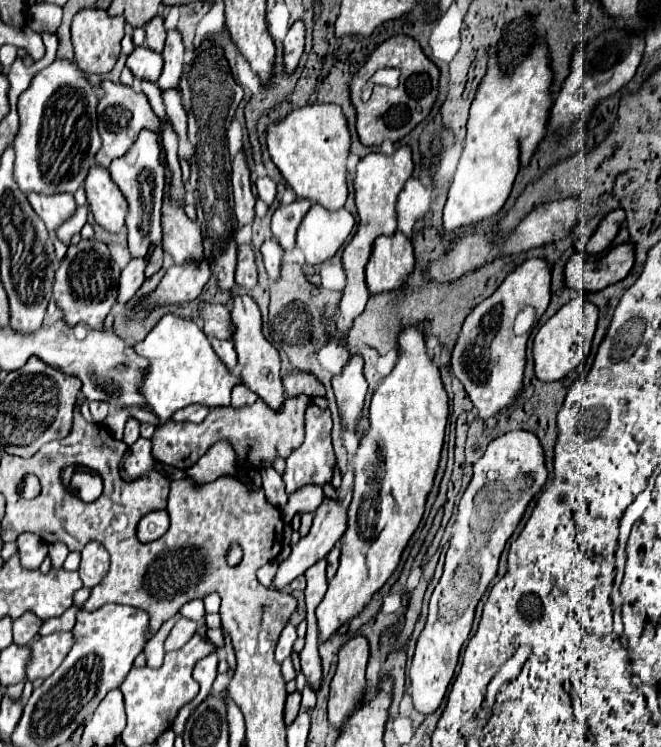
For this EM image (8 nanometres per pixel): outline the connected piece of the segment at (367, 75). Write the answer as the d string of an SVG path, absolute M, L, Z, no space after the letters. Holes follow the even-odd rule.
M397 35L381 43L371 53L367 63L351 77L351 83L349 83L351 105L355 107L355 115L357 115L355 129L357 129L359 141L363 145L381 145L385 139L389 141L403 139L407 133L411 133L417 127L417 123L421 123L429 115L437 99L437 85L439 85L439 69L435 67L433 61L425 57L425 53L421 51L419 43L413 37ZM383 67L397 67L401 71L401 87L395 87L395 89L373 87L369 101L361 101L363 85L373 77L377 69L383 69Z

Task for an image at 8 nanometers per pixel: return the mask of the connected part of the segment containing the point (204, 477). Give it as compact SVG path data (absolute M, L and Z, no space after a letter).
M221 441L215 443L207 455L203 455L193 467L185 471L187 479L193 479L195 483L203 485L209 481L215 481L223 475L235 475L238 471L237 461L235 461L235 451L231 449L229 443Z

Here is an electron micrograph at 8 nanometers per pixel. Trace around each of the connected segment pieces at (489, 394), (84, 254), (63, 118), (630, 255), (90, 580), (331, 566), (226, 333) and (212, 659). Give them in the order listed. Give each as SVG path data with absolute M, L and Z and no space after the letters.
M525 259L517 269L513 269L505 281L497 287L497 291L479 303L465 319L459 337L455 341L451 353L451 373L457 377L469 399L473 401L477 415L481 419L493 417L497 411L507 407L519 393L523 385L523 369L525 369L525 347L527 335L513 333L513 321L517 313L531 305L537 309L537 319L545 313L551 299L551 269L547 259Z
M81 239L77 245L71 245L55 273L53 285L53 299L65 313L65 321L71 327L77 323L87 323L89 327L103 329L103 319L107 317L109 309L113 307L113 299L117 297L117 275L119 265L115 263L115 269L111 267L111 255L105 243Z
M55 59L49 67L35 73L31 79L31 85L27 91L19 95L17 109L19 109L19 121L21 129L15 139L15 181L19 183L23 193L37 191L45 195L53 193L75 193L79 185L85 181L85 175L89 167L95 161L95 153L101 147L101 137L97 133L97 95L87 77L77 69L73 61L67 59Z
M623 243L617 245L609 251L609 255L601 257L599 261L593 263L583 263L583 273L581 279L571 281L569 283L569 263L565 265L563 273L565 273L565 285L567 287L575 287L579 291L601 291L621 279L627 277L627 273L631 271L635 261L635 247L633 243Z
M89 543L83 551L81 551L81 567L79 567L79 575L85 587L93 589L95 585L101 583L101 579L107 575L109 571L109 553L105 547L101 547L101 543Z
M339 543L335 545L335 549L327 555L327 579L333 579L337 573L337 563L339 563Z
M201 305L201 317L199 325L207 335L219 337L219 339L231 339L233 337L233 323L229 305Z
M213 653L213 655L209 655L209 659L201 659L201 663L195 665L193 679L201 685L201 689L199 689L199 695L195 697L195 701L185 705L183 711L193 711L209 695L209 689L211 689L211 685L215 681L215 675L217 675L217 655Z

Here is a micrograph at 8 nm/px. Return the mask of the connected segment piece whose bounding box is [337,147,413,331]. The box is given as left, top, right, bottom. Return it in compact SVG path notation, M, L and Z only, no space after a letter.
M399 147L393 155L369 153L357 165L353 187L355 187L355 205L359 213L359 225L357 225L357 233L341 253L343 269L347 275L343 297L339 301L339 317L337 317L337 327L341 327L341 331L349 331L349 323L353 323L353 319L361 315L361 311L365 309L365 303L369 299L369 289L365 285L365 265L369 261L371 245L379 235L393 235L397 231L395 203L397 203L399 191L403 189L403 183L411 177L411 173L413 173L413 161L411 161L409 147Z

